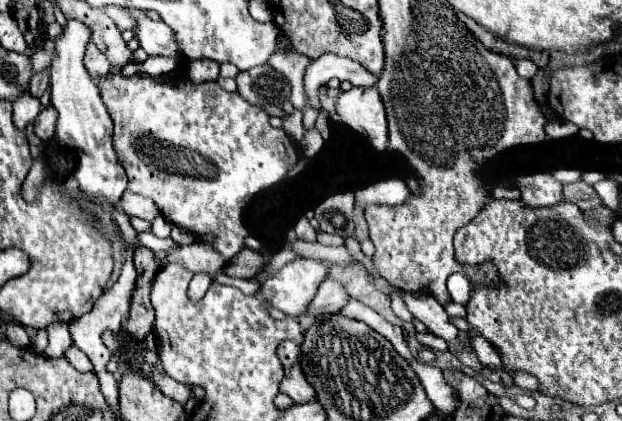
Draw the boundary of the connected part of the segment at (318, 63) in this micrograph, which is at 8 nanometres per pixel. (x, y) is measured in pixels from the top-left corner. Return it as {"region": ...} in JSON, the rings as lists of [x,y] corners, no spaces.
{"region":[[[321,55],[305,69],[305,91],[309,103],[315,109],[319,109],[315,105],[315,101],[319,99],[319,87],[333,77],[337,77],[339,81],[349,81],[353,87],[373,87],[377,83],[377,77],[367,73],[367,69],[363,69],[357,61],[335,55]]]}

